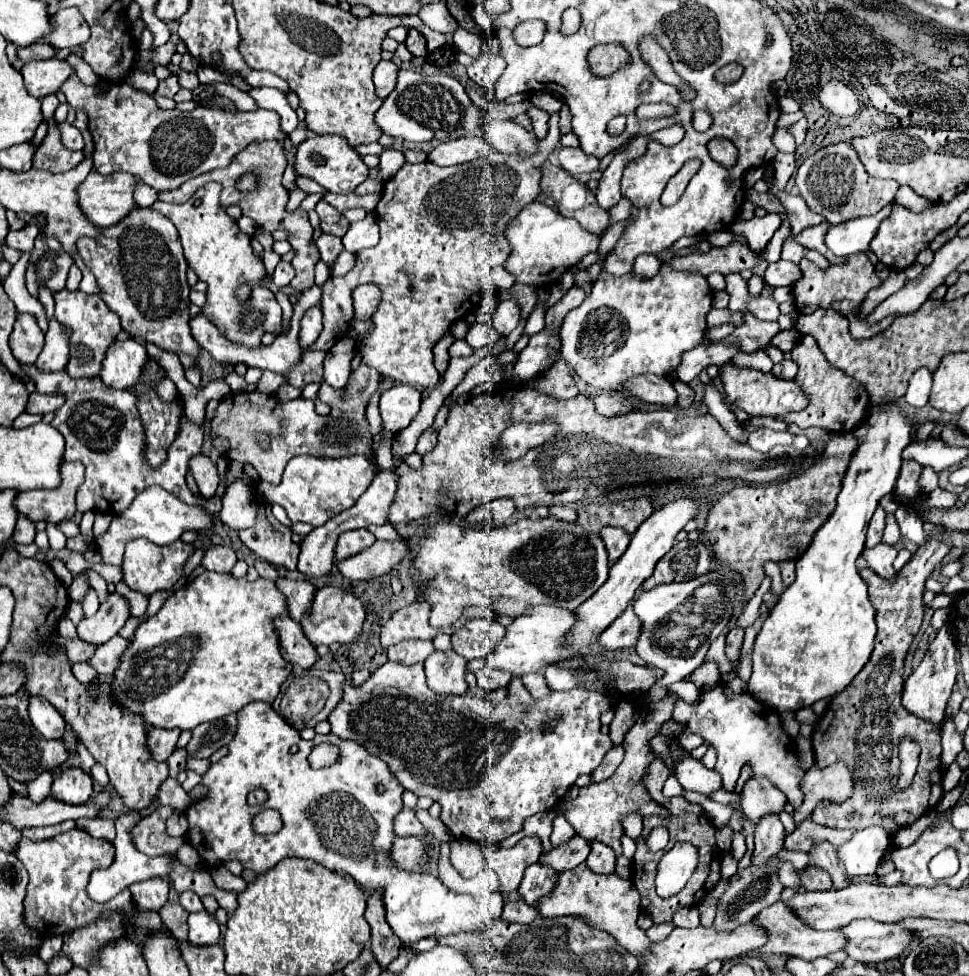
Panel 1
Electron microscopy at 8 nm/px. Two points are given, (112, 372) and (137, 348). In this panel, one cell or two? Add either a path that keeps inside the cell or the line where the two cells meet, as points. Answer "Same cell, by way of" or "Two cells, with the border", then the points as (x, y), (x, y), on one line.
Same cell, by way of (116, 377), (135, 360)

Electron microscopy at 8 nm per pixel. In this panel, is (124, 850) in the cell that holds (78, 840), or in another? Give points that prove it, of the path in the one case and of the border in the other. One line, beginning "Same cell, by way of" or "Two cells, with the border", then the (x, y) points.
Two cells, with the border (113, 843), (115, 857), (111, 866), (95, 870), (90, 875), (90, 879), (87, 880), (86, 891), (93, 899)

